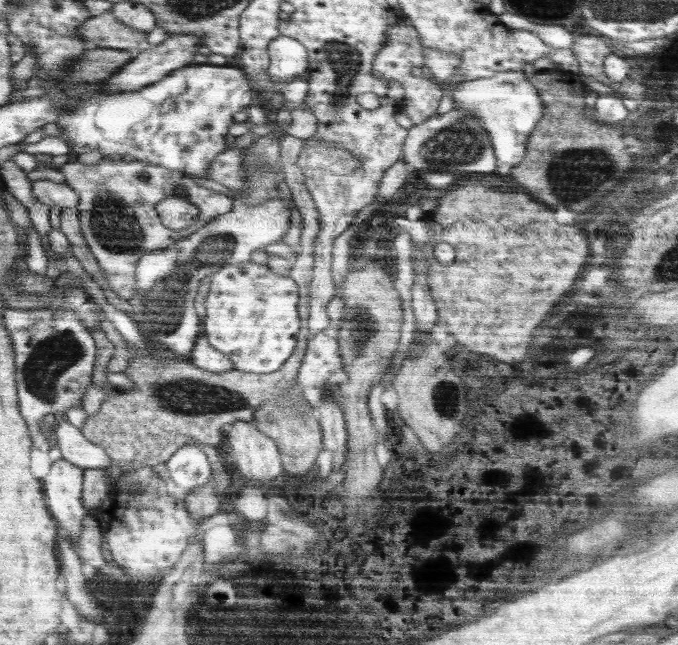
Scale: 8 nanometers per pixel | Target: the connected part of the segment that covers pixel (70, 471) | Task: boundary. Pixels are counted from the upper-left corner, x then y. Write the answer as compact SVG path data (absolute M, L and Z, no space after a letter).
M63 458L52 463L49 474L42 479L48 506L74 547L82 536L84 516L89 514L82 505L83 476L83 468Z

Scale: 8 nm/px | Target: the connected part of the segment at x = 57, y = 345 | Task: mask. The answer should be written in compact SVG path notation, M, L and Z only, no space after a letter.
M2 308L2 322L11 335L12 344L16 348L16 382L19 383L20 414L28 422L28 428L40 432L44 416L51 414L58 418L66 416L68 410L83 407L84 394L88 384L93 380L95 369L96 345L90 331L82 326L76 312L72 308L42 308L35 310L22 310Z

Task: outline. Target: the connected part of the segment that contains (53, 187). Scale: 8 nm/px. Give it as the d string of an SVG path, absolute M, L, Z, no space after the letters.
M38 180L31 184L31 192L34 199L48 208L59 206L61 208L78 207L78 194L65 183L56 184L50 180Z

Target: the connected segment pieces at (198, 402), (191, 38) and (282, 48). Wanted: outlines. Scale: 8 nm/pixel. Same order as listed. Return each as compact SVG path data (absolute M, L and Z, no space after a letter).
M304 334L297 337L294 352L290 358L276 371L271 373L247 373L239 370L228 370L228 372L207 372L193 365L189 359L176 358L169 353L157 353L151 349L148 354L140 354L138 348L132 342L124 343L134 353L128 368L124 373L134 384L134 390L122 390L116 398L107 398L103 402L100 411L86 418L81 433L94 444L101 446L112 460L120 462L124 470L138 470L140 466L154 466L165 463L178 448L184 446L188 439L196 439L202 443L217 446L220 439L220 428L224 424L232 424L238 420L252 421L257 411L271 405L277 410L286 410L298 406L300 412L306 407L313 408L312 404L302 393L302 388L296 384L294 378L298 374L298 368L302 364L302 358L306 354L306 342Z
M194 33L170 35L158 45L147 45L137 51L132 60L130 60L126 66L122 66L114 76L102 80L102 82L96 82L96 84L101 85L99 91L80 94L78 99L80 99L82 95L110 95L112 93L132 92L139 88L154 84L155 82L160 82L167 74L193 64L192 60L194 60L194 56L198 54L198 48L200 48L200 46L202 46L200 37L194 35Z
M278 36L268 44L269 65L266 74L270 82L287 83L307 71L306 47L288 36Z

